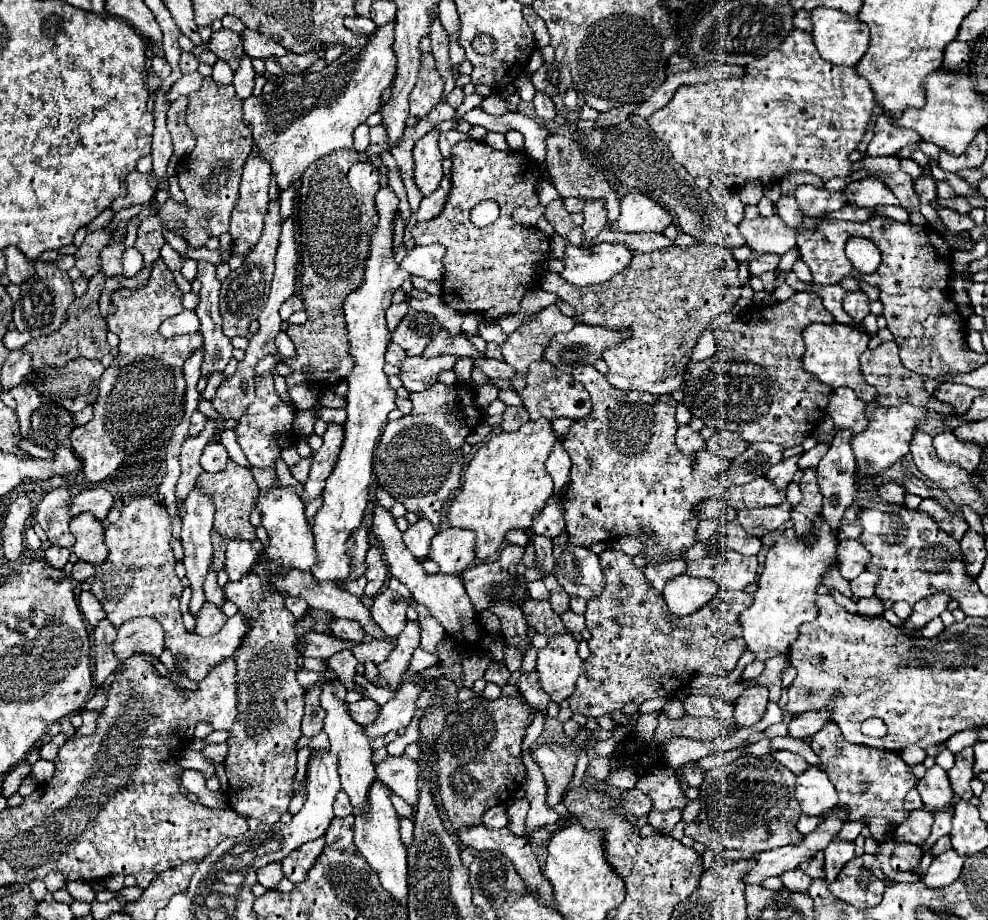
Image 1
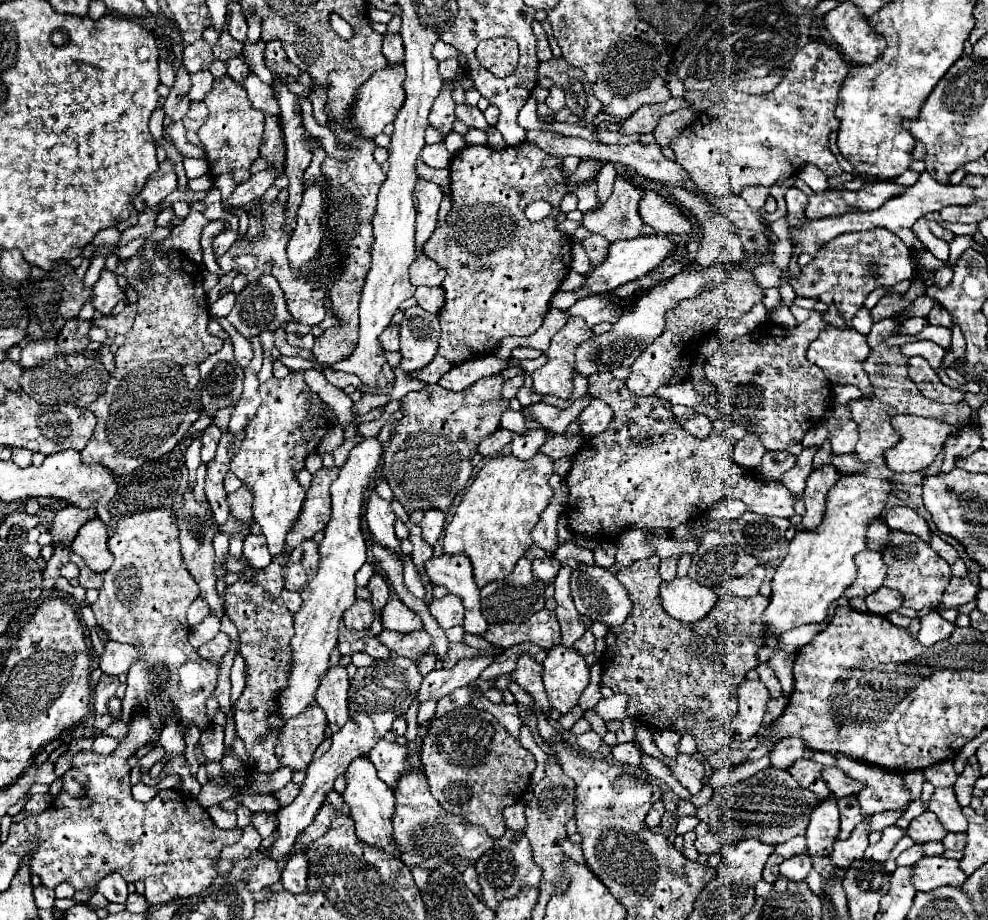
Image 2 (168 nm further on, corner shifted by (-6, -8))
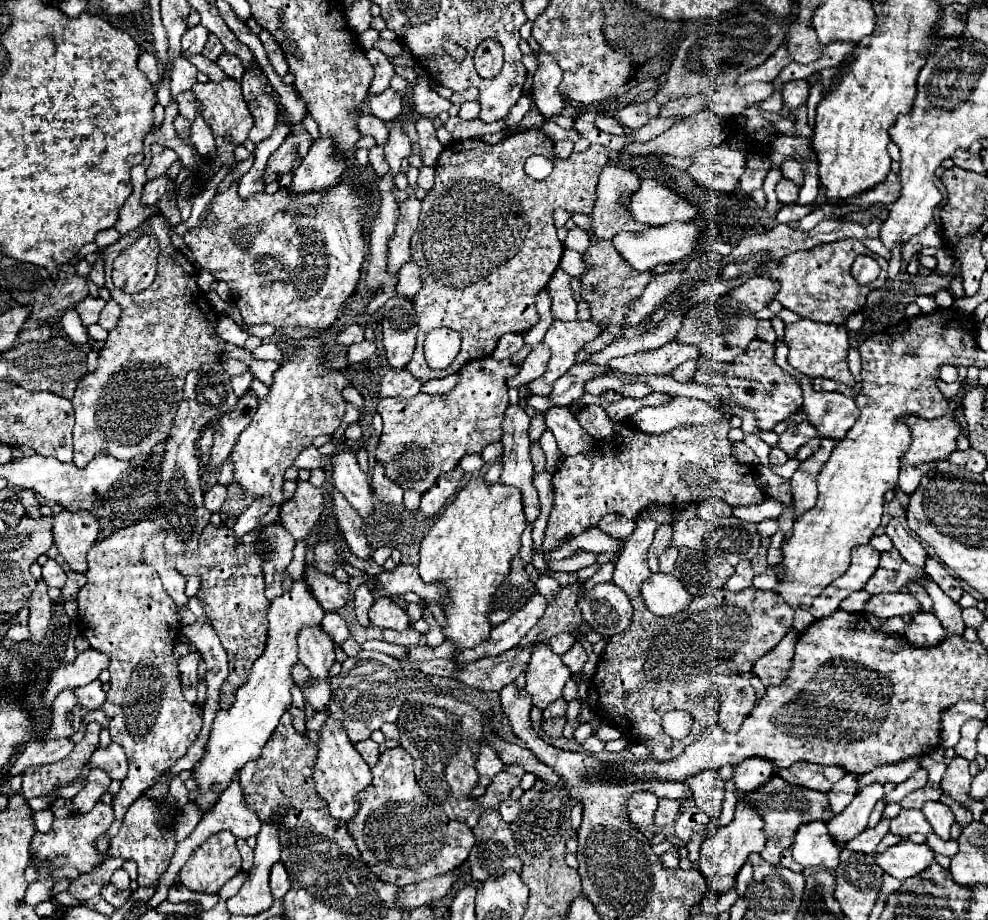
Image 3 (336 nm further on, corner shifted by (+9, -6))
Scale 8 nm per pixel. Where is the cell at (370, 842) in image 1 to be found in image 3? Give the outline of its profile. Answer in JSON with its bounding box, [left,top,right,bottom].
[314,717,372,823]

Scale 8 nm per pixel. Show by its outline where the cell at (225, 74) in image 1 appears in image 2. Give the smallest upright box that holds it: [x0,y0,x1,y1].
[227,57,249,83]

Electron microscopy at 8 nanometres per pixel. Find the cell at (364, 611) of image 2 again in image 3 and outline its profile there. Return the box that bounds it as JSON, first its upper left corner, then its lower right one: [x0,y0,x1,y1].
[312,573,350,611]

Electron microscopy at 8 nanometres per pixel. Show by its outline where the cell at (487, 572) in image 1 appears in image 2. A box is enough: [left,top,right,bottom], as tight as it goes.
[481,557,545,623]

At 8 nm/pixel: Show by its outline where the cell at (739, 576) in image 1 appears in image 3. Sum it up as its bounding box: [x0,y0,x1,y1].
[724,561,754,593]

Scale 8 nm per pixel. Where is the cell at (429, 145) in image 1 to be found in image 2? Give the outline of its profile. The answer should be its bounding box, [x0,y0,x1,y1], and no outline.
[413,181,443,255]

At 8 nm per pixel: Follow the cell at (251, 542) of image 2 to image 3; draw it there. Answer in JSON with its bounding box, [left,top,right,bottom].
[234,501,268,539]

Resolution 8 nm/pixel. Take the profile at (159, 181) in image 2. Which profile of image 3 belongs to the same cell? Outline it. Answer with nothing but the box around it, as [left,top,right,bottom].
[146,145,178,179]

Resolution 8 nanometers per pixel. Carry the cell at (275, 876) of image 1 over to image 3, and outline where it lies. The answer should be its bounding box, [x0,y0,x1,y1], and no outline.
[236,839,254,871]

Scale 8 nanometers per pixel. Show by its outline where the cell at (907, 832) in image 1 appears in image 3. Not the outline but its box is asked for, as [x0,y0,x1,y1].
[890,809,932,839]

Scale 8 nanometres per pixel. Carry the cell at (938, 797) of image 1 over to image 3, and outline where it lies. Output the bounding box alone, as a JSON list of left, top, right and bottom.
[922,801,954,839]

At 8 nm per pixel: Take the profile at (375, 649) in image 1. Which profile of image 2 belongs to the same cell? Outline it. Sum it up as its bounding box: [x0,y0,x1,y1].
[381,631,431,659]

